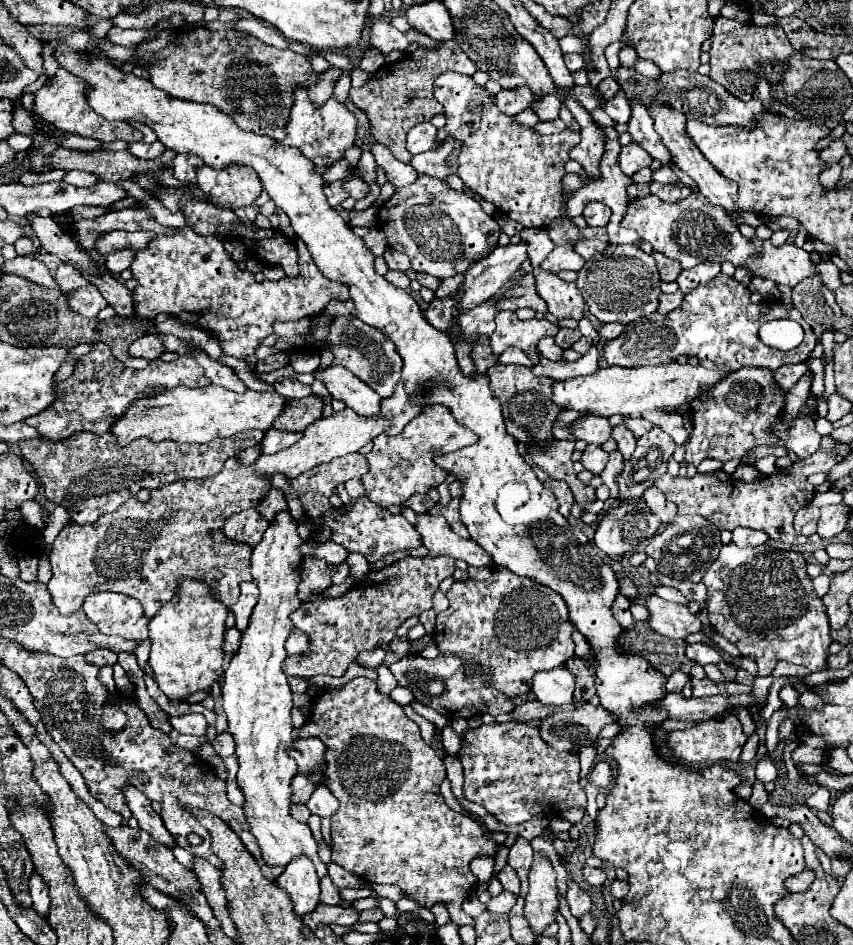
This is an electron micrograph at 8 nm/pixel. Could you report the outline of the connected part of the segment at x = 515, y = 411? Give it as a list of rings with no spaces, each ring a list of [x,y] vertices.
[[[500,363],[490,367],[486,375],[490,377],[490,387],[494,395],[502,403],[508,433],[514,435],[516,441],[522,445],[542,443],[542,447],[550,447],[550,443],[556,439],[552,435],[556,415],[564,409],[552,401],[552,385],[556,381],[550,377],[538,377],[528,367],[522,365],[500,365]]]

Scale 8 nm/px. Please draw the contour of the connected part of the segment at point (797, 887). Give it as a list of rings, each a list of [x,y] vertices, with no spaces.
[[[804,869],[802,873],[790,877],[790,879],[786,881],[786,887],[790,889],[790,893],[800,893],[800,891],[806,891],[806,889],[810,887],[812,881],[814,881],[814,873],[812,873],[812,869]]]

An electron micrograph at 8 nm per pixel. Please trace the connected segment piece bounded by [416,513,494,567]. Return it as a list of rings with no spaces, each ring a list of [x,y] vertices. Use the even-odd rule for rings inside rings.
[[[418,515],[416,529],[422,535],[422,543],[430,551],[430,557],[448,555],[462,559],[474,567],[494,567],[490,555],[486,555],[486,551],[482,551],[482,547],[474,543],[474,539],[462,539],[460,535],[456,535],[442,515]]]

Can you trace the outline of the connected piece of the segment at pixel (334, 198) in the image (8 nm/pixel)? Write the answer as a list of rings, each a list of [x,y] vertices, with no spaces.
[[[342,181],[326,183],[326,185],[324,185],[324,193],[326,193],[326,197],[328,197],[330,207],[338,207],[338,205],[348,197],[348,193],[344,191],[344,183],[342,183]]]

